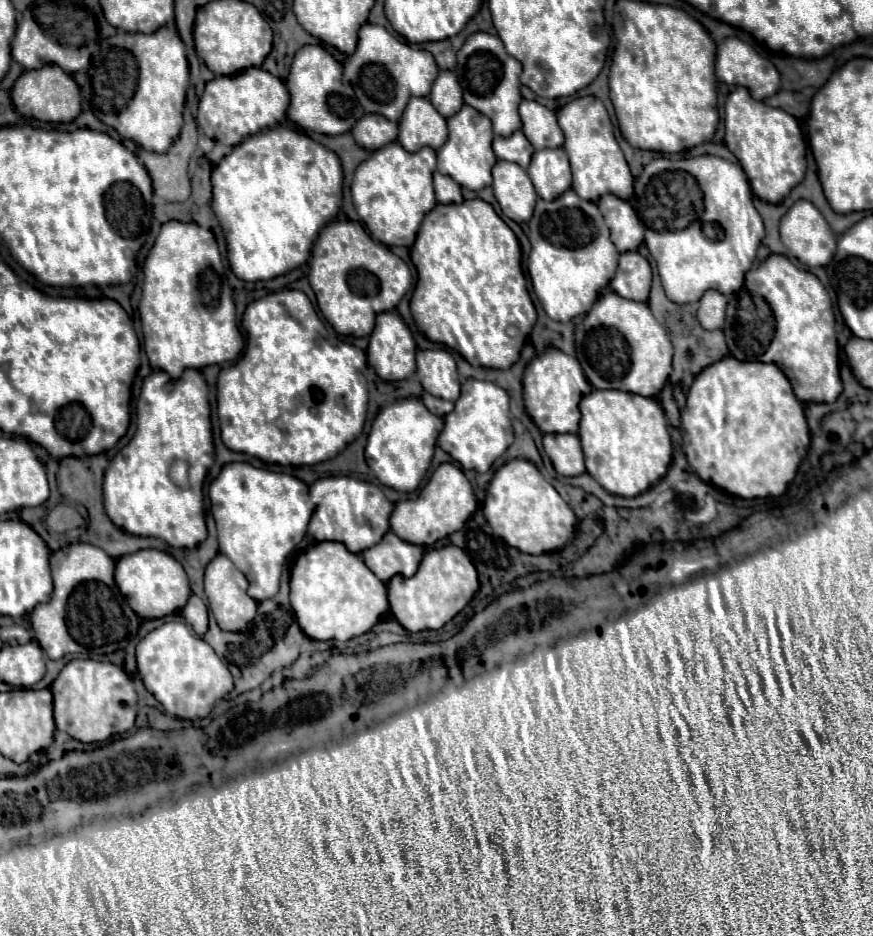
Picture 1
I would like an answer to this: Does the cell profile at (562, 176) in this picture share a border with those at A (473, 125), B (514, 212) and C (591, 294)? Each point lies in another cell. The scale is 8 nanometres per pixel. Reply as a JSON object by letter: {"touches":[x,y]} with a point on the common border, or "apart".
{"A":"apart","B":{"touches":[532,183]},"C":{"touches":[556,197]}}

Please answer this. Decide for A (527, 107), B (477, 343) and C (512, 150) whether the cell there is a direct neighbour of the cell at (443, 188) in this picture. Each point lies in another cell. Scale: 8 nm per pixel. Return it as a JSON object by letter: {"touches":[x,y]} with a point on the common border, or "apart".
{"A":"apart","B":{"touches":[450,202]},"C":"apart"}

